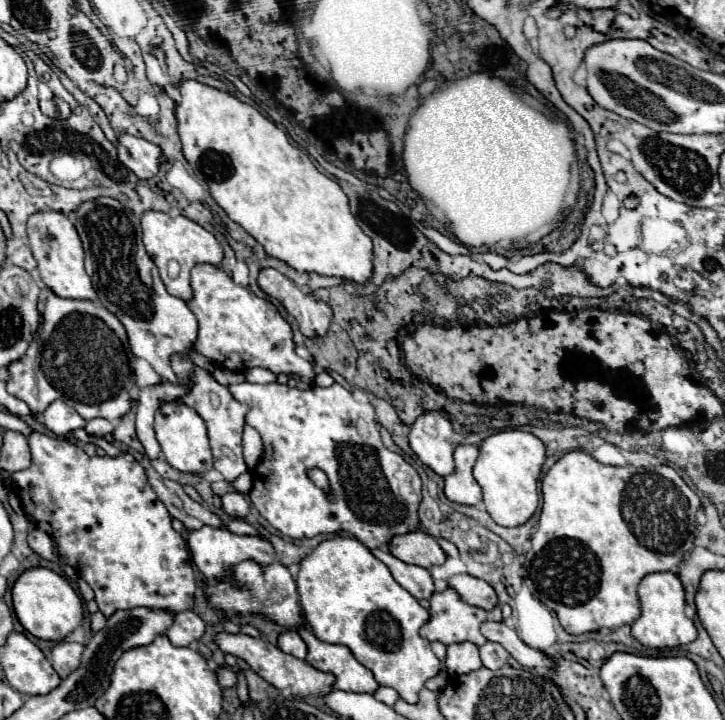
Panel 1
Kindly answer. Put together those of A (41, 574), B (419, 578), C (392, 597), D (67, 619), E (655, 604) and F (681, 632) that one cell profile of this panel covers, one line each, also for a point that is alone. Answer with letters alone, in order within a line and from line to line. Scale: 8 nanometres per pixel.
A D
B
C
E F

